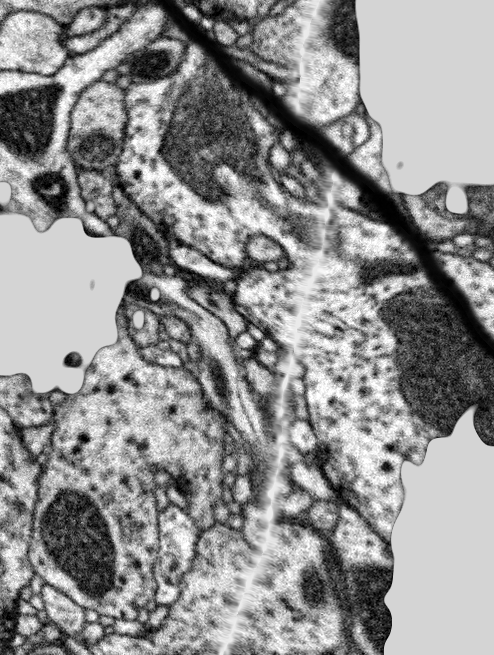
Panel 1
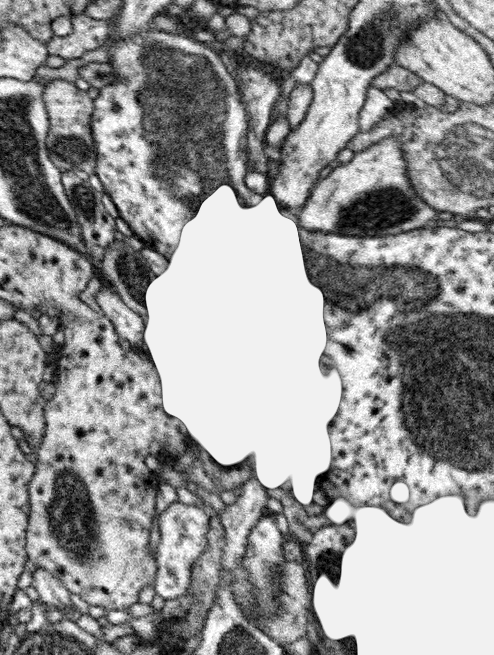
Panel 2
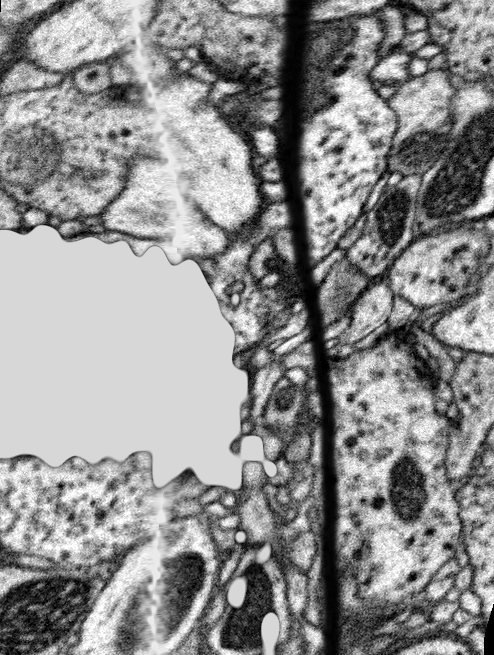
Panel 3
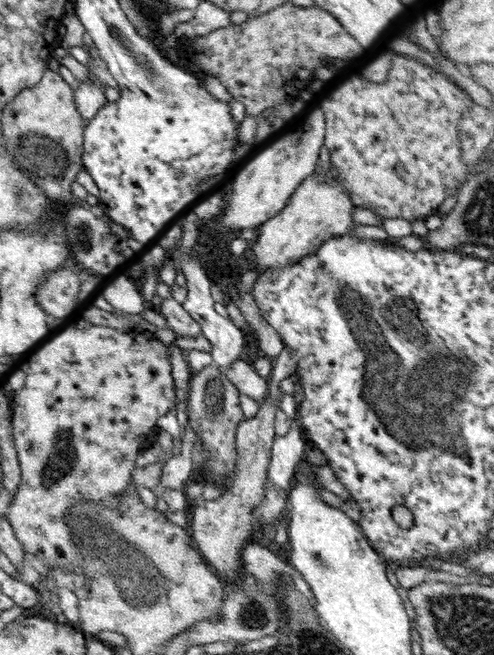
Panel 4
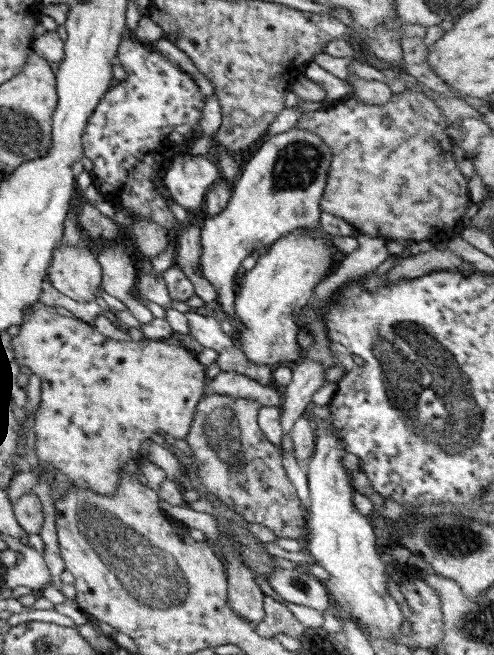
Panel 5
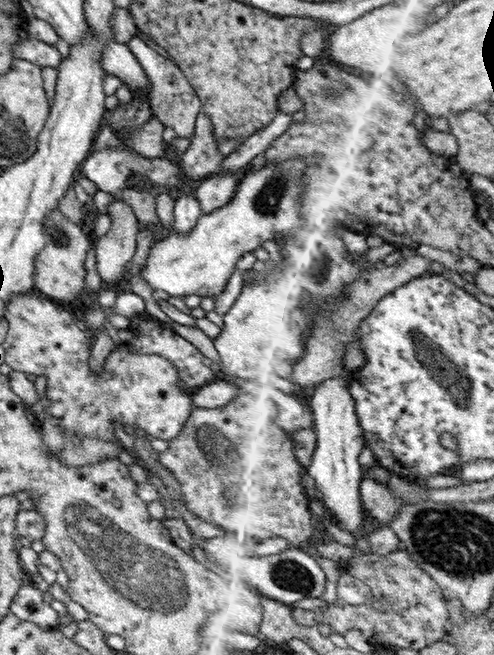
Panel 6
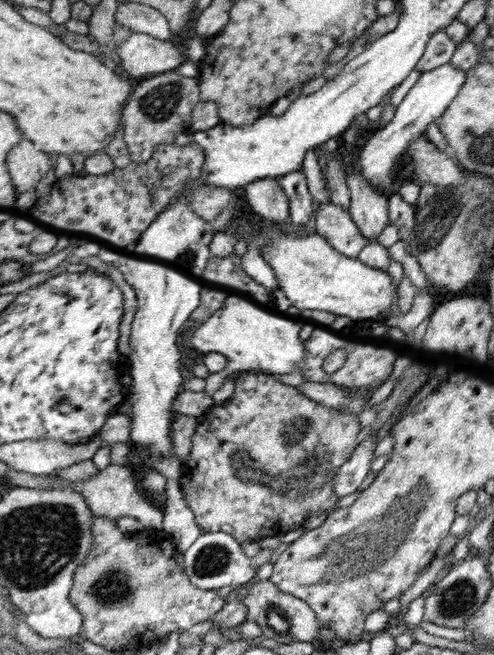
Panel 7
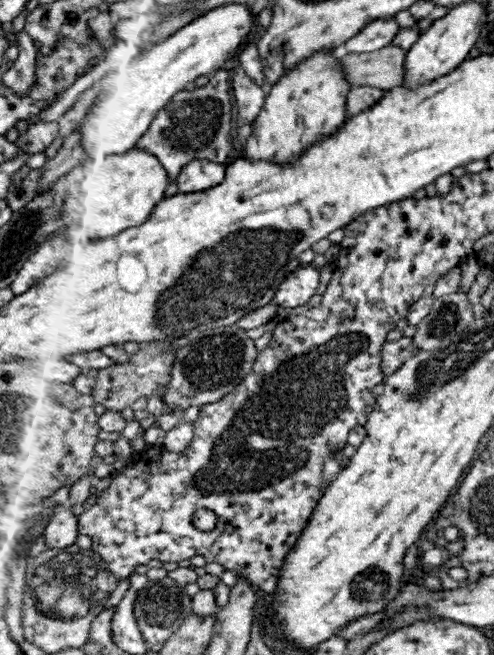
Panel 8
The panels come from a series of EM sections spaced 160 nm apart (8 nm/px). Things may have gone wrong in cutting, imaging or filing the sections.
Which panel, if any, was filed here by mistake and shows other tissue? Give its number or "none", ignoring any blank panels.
8

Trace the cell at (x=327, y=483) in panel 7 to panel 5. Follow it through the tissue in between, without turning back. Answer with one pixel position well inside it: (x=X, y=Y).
(x=236, y=462)

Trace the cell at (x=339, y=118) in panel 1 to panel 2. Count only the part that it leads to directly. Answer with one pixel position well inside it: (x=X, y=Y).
(x=389, y=5)

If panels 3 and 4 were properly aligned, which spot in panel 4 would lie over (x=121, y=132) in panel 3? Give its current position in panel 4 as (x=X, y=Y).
(x=364, y=122)

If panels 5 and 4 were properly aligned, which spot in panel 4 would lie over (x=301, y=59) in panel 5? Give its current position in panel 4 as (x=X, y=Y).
(x=315, y=71)

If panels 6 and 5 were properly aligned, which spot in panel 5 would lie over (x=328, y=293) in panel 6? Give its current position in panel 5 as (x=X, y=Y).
(x=327, y=299)

